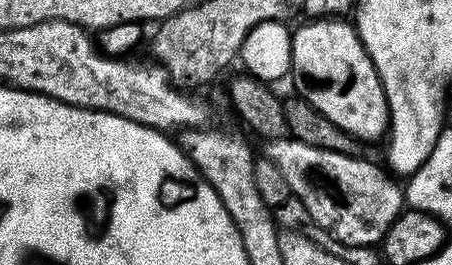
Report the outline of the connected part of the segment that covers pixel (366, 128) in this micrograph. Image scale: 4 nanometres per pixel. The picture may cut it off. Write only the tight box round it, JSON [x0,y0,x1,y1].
[291,18,390,142]

